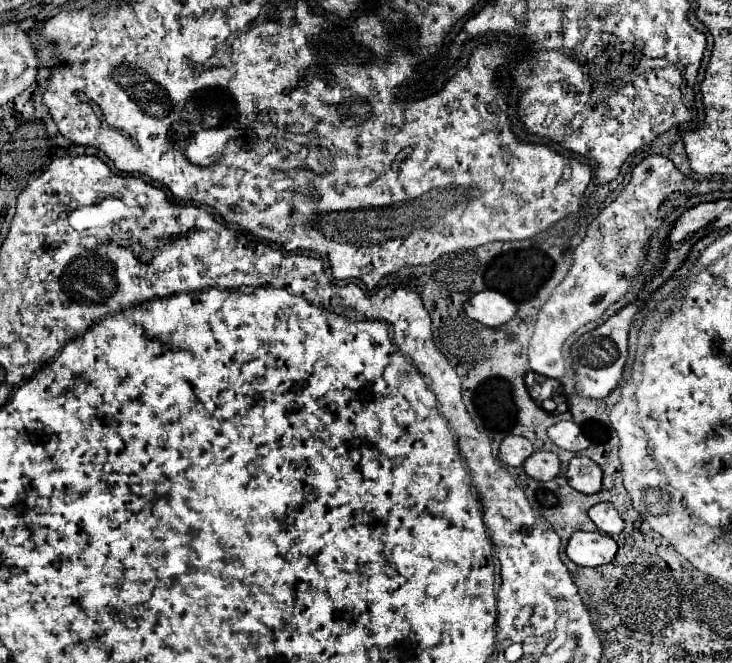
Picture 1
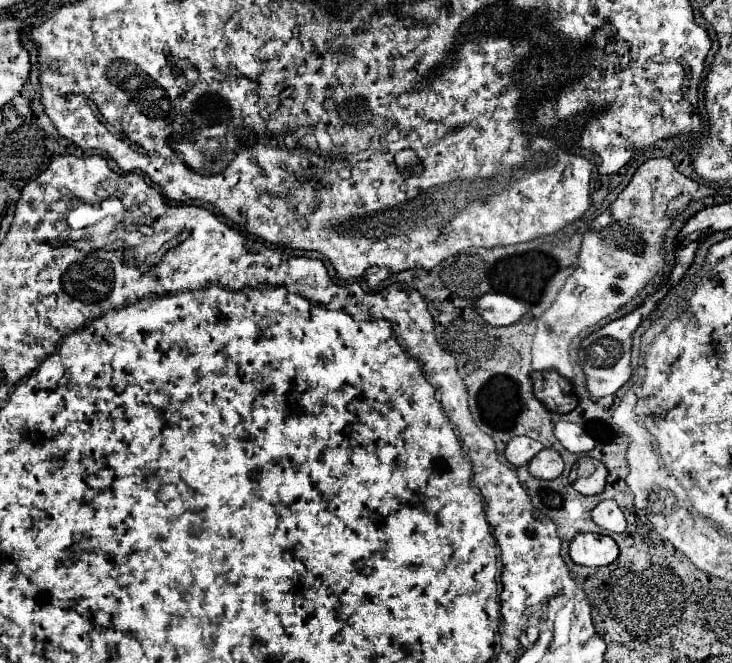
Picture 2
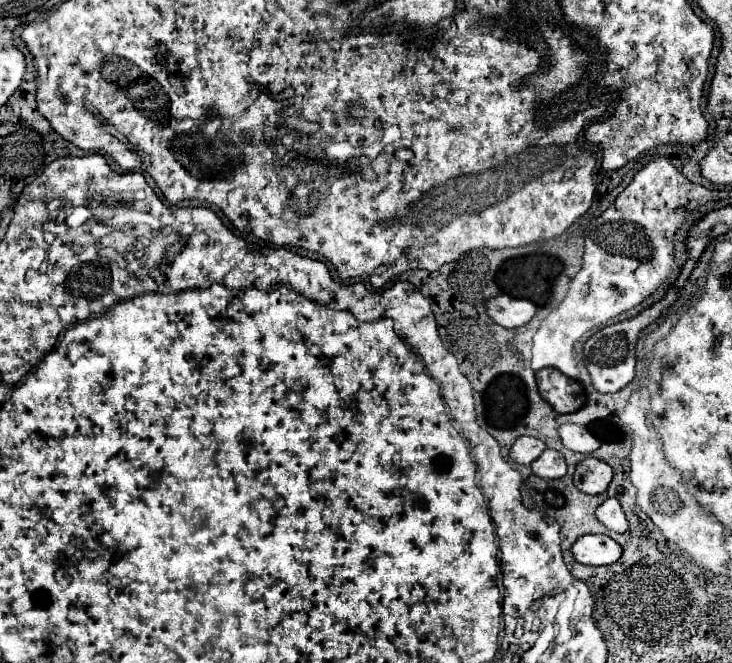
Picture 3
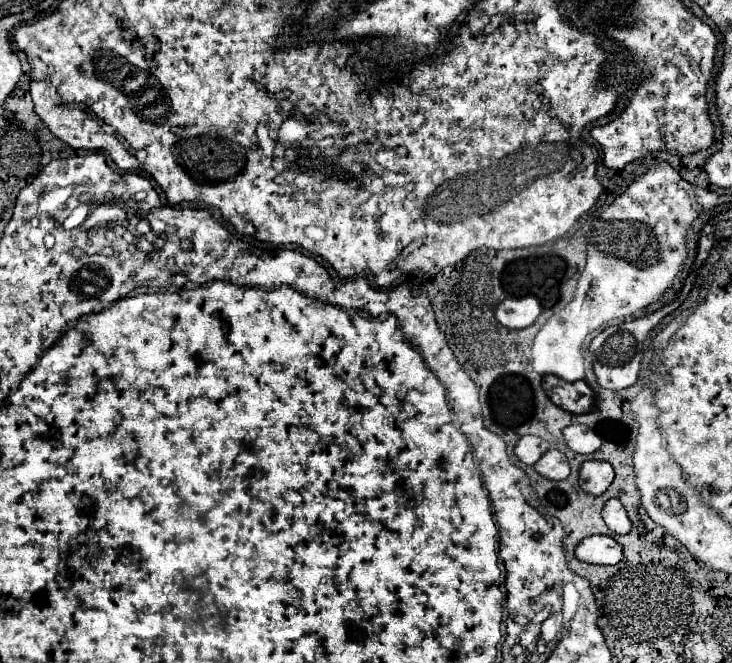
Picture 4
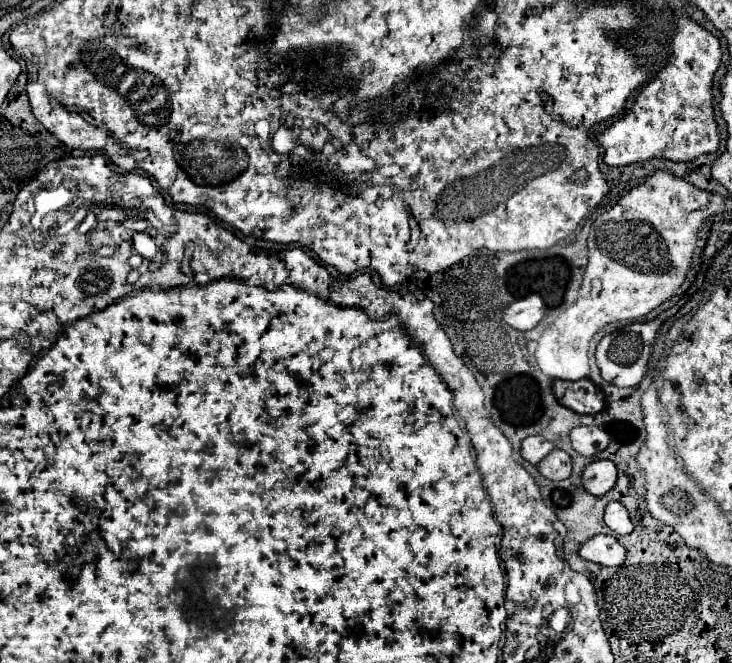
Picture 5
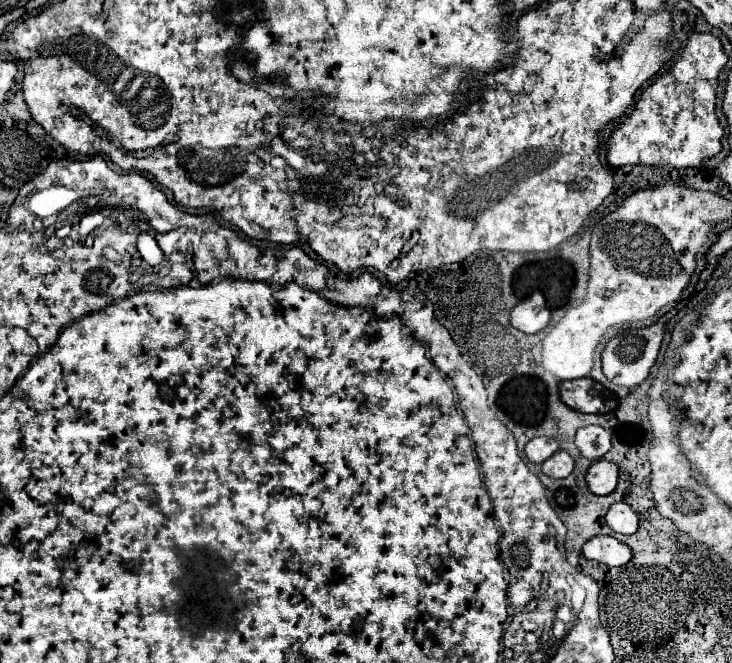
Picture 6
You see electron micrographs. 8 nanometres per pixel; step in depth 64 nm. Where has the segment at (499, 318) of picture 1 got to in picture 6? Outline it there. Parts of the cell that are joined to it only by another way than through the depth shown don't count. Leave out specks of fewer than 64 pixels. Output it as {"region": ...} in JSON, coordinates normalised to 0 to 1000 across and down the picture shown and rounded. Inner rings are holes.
{"region":[[[738,440],[727,443],[721,452],[710,456],[697,471],[697,489],[716,504],[735,504],[749,492],[749,486],[751,486],[751,468],[746,465],[743,446]]]}

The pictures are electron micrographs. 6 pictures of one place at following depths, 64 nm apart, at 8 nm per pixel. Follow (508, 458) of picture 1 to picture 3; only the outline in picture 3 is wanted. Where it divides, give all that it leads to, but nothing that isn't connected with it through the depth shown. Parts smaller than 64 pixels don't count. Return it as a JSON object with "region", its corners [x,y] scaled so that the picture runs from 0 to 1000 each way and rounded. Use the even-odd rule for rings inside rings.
{"region":[[[710,658],[710,661],[702,667],[699,679],[697,679],[697,691],[699,691],[702,697],[708,697],[708,700],[721,703],[721,700],[727,700],[743,679],[746,679],[746,670],[743,670],[740,664],[727,661],[727,658]]]}

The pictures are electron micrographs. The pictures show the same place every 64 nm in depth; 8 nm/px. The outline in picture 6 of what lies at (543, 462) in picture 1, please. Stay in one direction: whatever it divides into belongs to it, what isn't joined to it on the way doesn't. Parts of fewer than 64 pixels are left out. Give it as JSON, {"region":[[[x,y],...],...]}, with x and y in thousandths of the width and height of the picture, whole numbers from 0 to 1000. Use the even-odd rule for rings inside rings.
{"region":[[[762,679],[757,688],[751,688],[743,700],[740,700],[740,712],[751,721],[773,721],[779,712],[784,709],[784,694],[776,682]]]}

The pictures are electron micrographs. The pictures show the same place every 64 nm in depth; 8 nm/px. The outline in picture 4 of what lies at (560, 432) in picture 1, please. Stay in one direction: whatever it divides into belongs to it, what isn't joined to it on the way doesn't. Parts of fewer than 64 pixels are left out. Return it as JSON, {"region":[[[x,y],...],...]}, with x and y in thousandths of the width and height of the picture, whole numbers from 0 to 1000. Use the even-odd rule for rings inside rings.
{"region":[[[781,640],[781,643],[770,646],[770,661],[773,661],[779,679],[784,679],[790,685],[811,685],[825,667],[822,658],[814,655],[809,646],[792,643],[792,640]]]}

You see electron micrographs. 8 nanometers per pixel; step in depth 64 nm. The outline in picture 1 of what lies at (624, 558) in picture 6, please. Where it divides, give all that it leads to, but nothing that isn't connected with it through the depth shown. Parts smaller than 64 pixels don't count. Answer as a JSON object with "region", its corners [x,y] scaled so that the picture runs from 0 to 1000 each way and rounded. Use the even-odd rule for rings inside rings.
{"region":[[[784,802],[773,824],[776,842],[790,854],[825,854],[842,839],[842,817],[820,802]]]}

